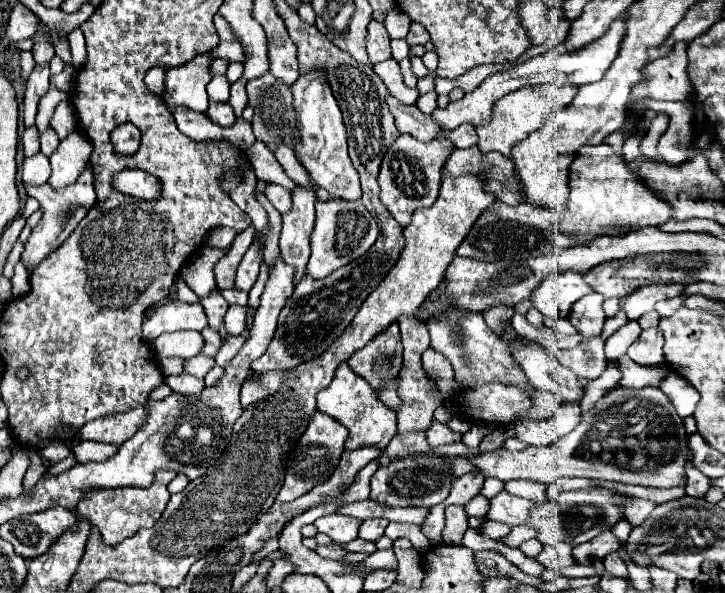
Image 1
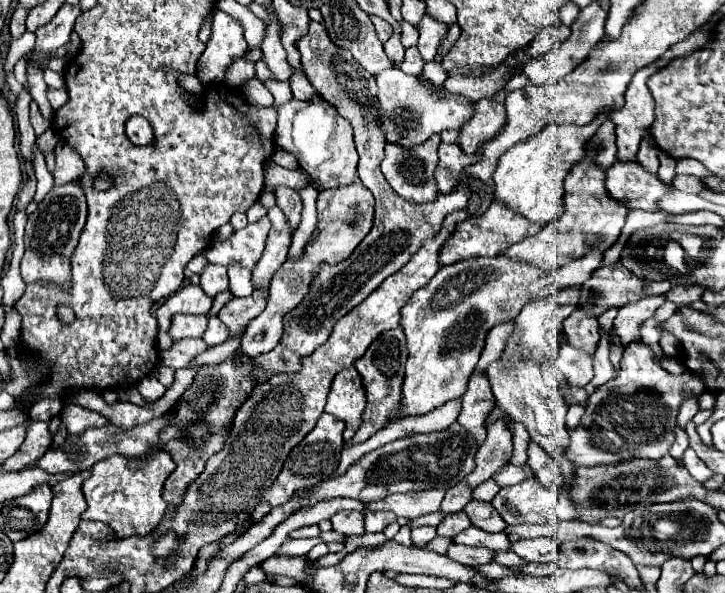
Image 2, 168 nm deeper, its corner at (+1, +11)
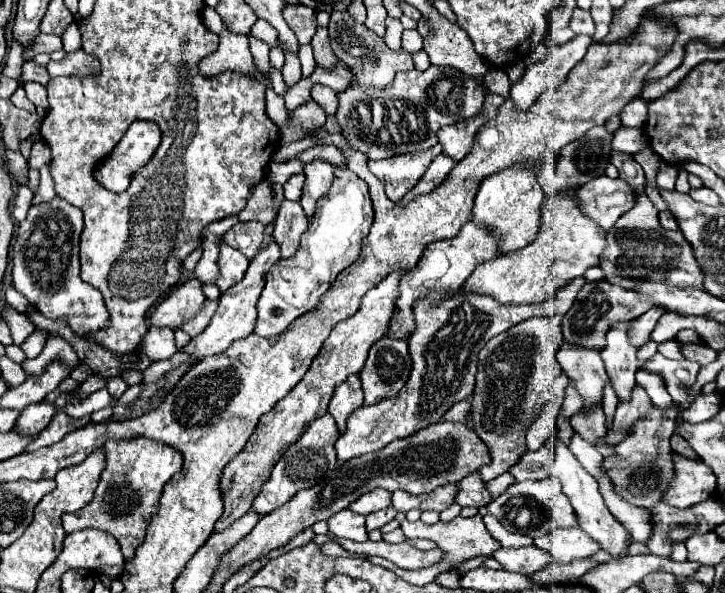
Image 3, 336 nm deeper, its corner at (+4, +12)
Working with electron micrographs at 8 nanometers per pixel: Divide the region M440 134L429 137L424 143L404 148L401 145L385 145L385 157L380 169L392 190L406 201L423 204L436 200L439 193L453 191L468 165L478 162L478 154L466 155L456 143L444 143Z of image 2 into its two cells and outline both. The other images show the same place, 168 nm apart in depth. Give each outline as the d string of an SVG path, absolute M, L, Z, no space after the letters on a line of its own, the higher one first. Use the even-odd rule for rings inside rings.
M436 134L424 143L411 148L392 143L385 145L385 157L382 159L380 169L392 190L406 201L423 204L436 200L439 195L433 173L439 163L440 139L440 134Z
M444 143L438 147L439 163L434 171L438 194L453 191L468 165L478 162L478 154L466 155L456 143Z

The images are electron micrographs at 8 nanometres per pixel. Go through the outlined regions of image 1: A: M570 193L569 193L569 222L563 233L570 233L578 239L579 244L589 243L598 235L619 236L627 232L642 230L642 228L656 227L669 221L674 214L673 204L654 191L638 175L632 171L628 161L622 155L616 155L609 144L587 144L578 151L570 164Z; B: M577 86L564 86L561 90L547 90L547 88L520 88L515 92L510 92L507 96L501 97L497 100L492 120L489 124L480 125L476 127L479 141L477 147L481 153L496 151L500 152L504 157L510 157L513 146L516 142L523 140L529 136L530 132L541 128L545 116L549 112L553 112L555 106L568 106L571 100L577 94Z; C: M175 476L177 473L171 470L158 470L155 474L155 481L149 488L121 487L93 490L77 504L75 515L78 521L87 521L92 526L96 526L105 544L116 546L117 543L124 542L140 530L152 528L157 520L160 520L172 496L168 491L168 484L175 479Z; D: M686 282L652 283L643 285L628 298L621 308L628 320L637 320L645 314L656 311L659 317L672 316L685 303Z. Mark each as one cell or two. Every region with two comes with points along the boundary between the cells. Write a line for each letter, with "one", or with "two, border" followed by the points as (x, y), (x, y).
A: one
B: one
C: one
D: two, border (683, 293), (660, 299), (653, 307), (654, 310)

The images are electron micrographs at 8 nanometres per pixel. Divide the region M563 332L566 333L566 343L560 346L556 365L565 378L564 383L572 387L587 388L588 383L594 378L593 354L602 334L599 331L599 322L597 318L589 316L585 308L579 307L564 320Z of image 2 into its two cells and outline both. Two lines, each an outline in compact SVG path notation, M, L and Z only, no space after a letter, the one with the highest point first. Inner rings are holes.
M583 307L576 308L564 320L563 332L566 333L567 345L588 354L595 354L602 334L597 318L589 316Z
M566 343L561 344L557 357L557 367L565 378L565 382L572 387L587 388L594 378L593 354L575 349Z

